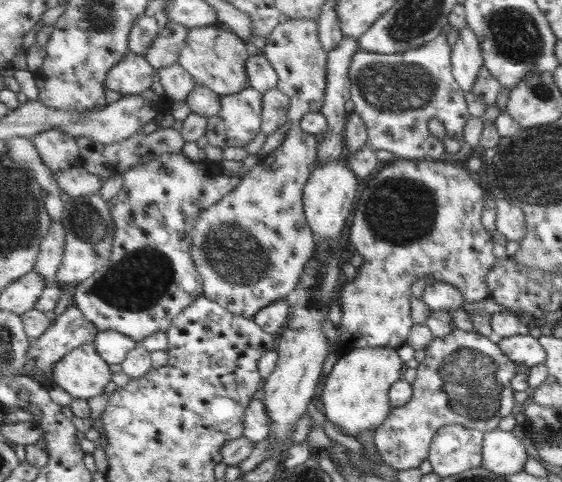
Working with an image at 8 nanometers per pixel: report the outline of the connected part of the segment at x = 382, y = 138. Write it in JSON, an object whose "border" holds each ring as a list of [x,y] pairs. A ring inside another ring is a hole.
{"border":[[[449,29],[437,35],[435,39],[427,41],[417,47],[409,49],[403,53],[376,53],[368,52],[363,49],[355,52],[350,69],[350,78],[353,83],[351,100],[354,103],[354,111],[357,112],[368,127],[368,147],[371,149],[384,149],[391,152],[395,158],[401,160],[414,159],[438,159],[461,164],[469,156],[476,153],[476,149],[465,139],[465,126],[468,125],[469,109],[465,101],[465,91],[460,87],[453,75],[452,66],[452,46],[446,42],[445,34]],[[431,119],[440,120],[444,125],[446,135],[456,139],[460,143],[460,150],[455,153],[447,153],[443,141],[435,137],[429,131],[429,121]]]}

